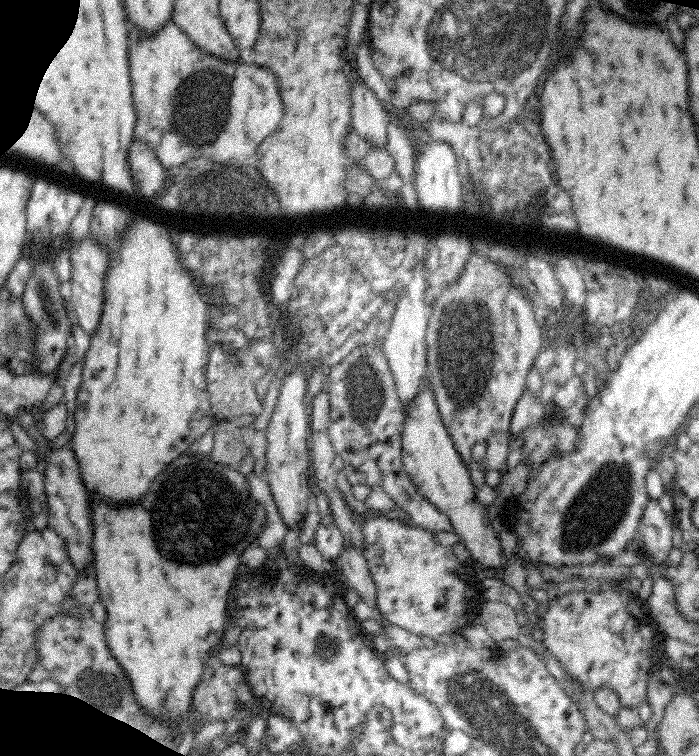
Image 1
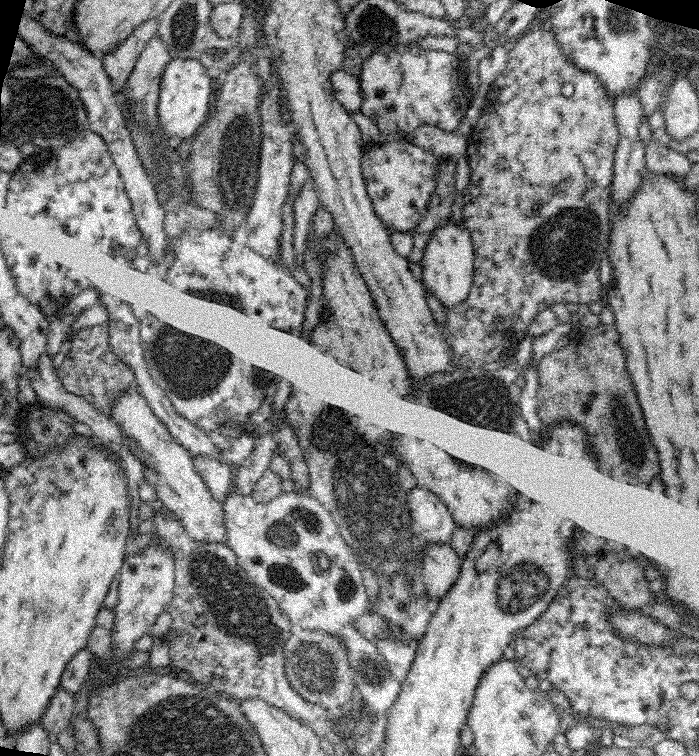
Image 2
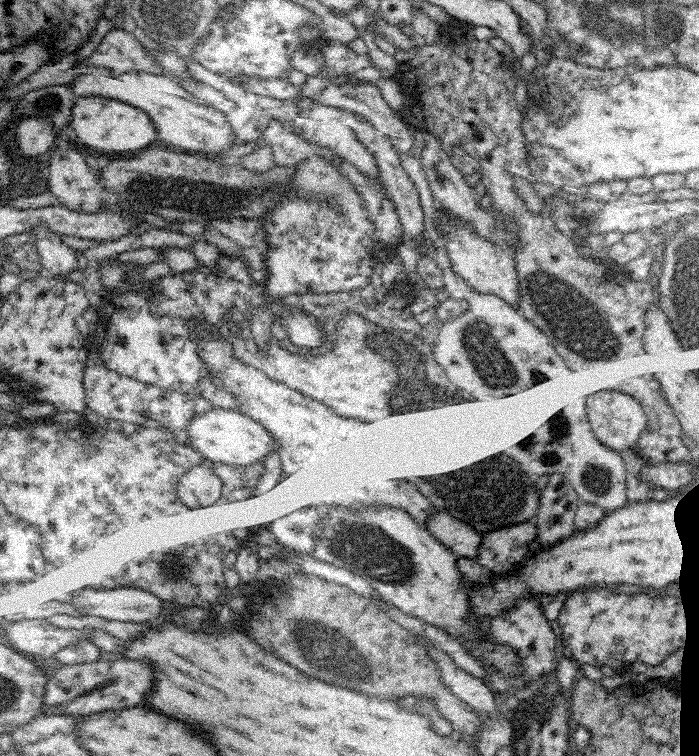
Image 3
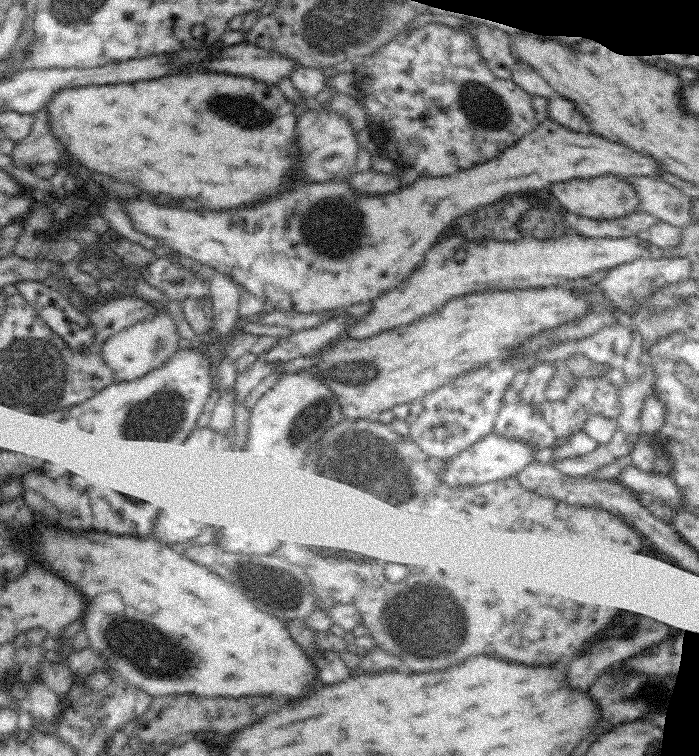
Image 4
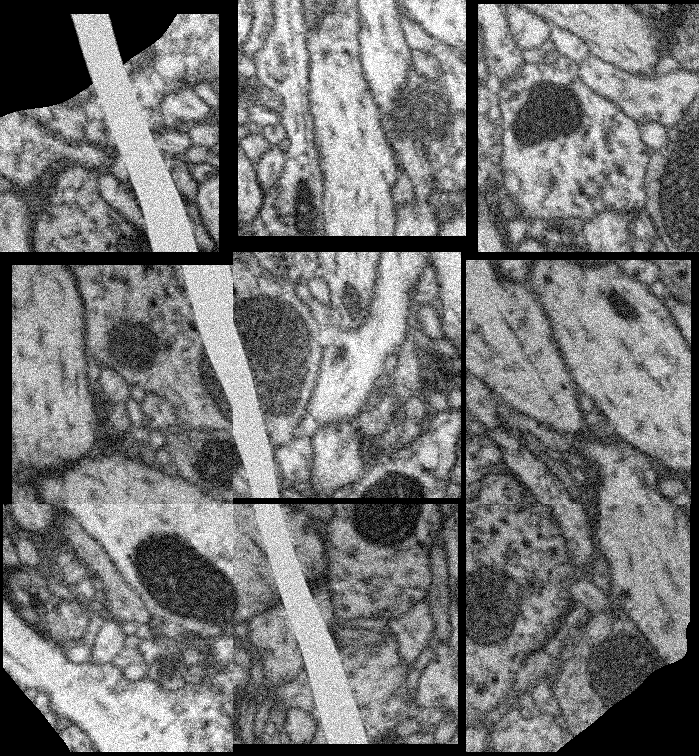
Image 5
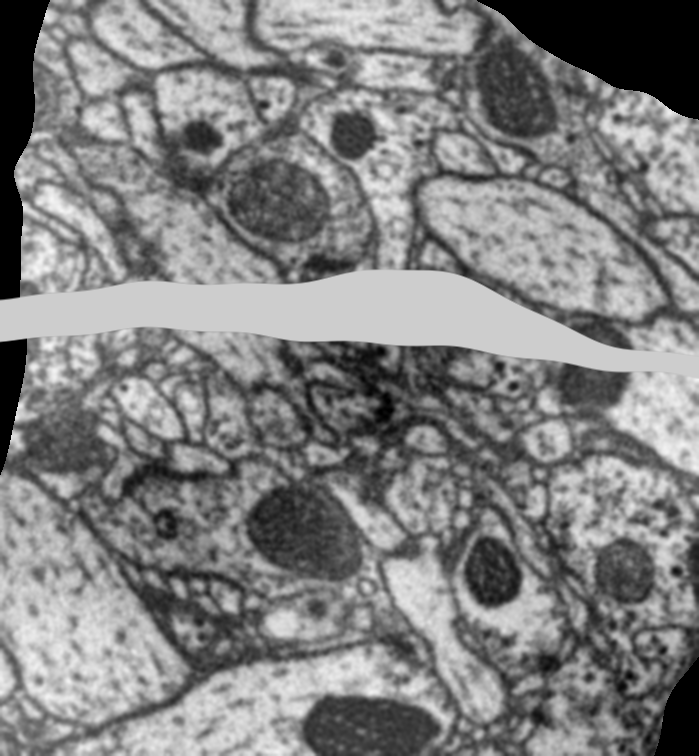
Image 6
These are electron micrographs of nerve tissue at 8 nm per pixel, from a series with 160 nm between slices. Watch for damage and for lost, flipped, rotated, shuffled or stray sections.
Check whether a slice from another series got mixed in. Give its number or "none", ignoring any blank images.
none

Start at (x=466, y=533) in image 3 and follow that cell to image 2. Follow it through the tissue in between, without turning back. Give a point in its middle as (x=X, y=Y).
(x=431, y=520)

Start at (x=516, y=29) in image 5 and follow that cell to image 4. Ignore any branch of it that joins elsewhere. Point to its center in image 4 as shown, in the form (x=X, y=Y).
(x=565, y=114)

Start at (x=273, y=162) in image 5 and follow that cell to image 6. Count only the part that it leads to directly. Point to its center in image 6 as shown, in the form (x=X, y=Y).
(x=189, y=404)

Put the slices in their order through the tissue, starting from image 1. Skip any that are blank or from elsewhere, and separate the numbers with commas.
1, 6, 5, 4, 2, 3

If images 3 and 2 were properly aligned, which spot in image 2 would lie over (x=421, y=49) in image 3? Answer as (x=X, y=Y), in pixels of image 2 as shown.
(x=34, y=377)

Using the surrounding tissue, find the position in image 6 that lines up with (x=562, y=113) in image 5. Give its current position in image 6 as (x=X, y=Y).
(x=362, y=113)

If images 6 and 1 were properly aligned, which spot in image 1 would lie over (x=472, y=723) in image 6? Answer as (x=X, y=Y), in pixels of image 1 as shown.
(x=536, y=599)

